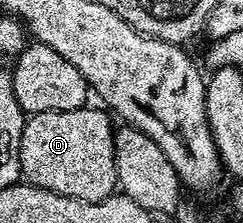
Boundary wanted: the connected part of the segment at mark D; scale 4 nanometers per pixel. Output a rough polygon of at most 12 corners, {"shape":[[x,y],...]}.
{"shape":[[103,109],[33,114],[20,172],[79,202],[117,193]]}

